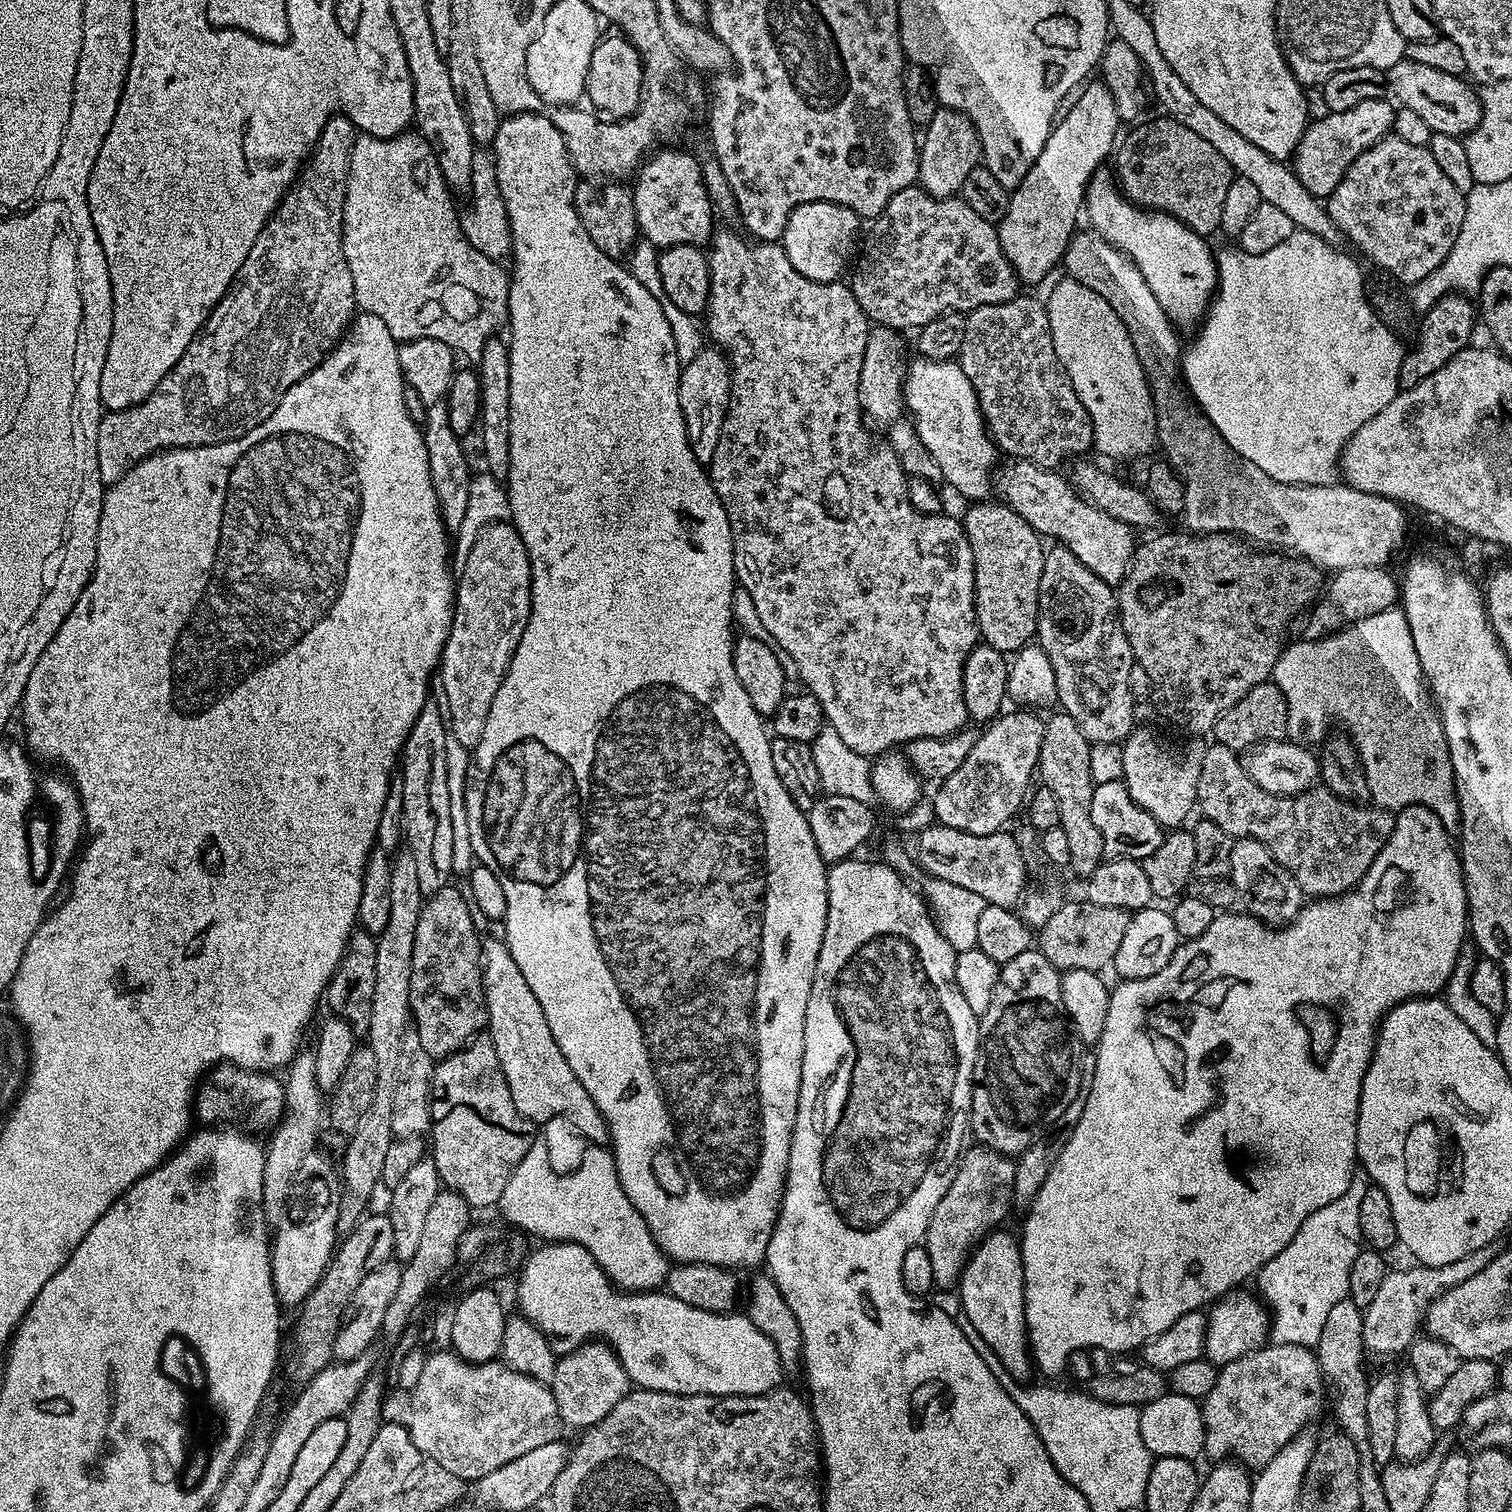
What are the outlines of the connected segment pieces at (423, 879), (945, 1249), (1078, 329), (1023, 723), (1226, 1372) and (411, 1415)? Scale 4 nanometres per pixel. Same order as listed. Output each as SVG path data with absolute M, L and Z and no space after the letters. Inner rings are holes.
M429 698L422 706L420 713L414 718L414 726L410 726L410 734L404 743L404 750L398 760L398 782L402 786L402 806L404 807L404 836L406 837L407 851L412 853L414 863L418 869L418 886L420 892L425 898L434 895L438 890L449 887L450 881L453 879L454 873L452 871L451 858L453 857L454 845L454 826L450 823L450 790L446 786L446 738L450 735L447 724L442 722L442 714L438 714L438 703L435 699Z
M983 1146L969 1147L958 1161L952 1176L950 1190L938 1202L934 1218L930 1218L922 1247L930 1254L930 1266L934 1269L934 1285L955 1289L960 1283L964 1263L972 1249L988 1235L1001 1227L1000 1224L1014 1208L1014 1170L1016 1160Z
M1064 278L1061 284L1053 286L1052 293L1046 296L1046 307L1054 350L1090 418L1095 451L1100 451L1104 456L1144 456L1151 448L1155 449L1158 441L1152 392L1148 389L1148 380L1138 362L1138 354L1132 350L1130 334L1118 314L1110 310L1110 306L1097 292L1071 278Z
M1016 708L1012 711L1014 712L1005 711L991 721L985 727L987 729L981 731L978 742L970 750L969 757L948 779L937 785L933 816L937 823L962 830L964 833L985 836L1001 831L1019 808L1021 811L1030 790L1030 780L1032 776L1034 778L1039 765L1045 721L1042 718L1040 720L1037 717L1039 715L1029 709Z
M1268 1342L1268 1345L1266 1345L1265 1348L1256 1348L1253 1352L1244 1352L1241 1356L1234 1357L1225 1368L1221 1367L1219 1371L1217 1371L1214 1390L1210 1390L1210 1394L1206 1394L1202 1401L1202 1418L1204 1419L1203 1455L1205 1457L1209 1456L1209 1458L1212 1459L1212 1462L1224 1462L1229 1458L1235 1458L1249 1470L1259 1470L1266 1467L1270 1462L1270 1458L1274 1458L1274 1454L1278 1454L1278 1450L1282 1450L1282 1446L1286 1446L1292 1439L1305 1431L1305 1429L1311 1425L1308 1423L1323 1410L1324 1388L1326 1392L1324 1373L1321 1372L1320 1364L1316 1361L1315 1351L1306 1346L1290 1346L1289 1344Z
M451 1350L436 1352L425 1359L418 1386L410 1390L410 1396L412 1405L408 1408L406 1427L414 1446L418 1446L422 1454L434 1458L438 1466L450 1470L450 1474L465 1482L480 1481L514 1458L538 1446L546 1446L546 1442L554 1442L562 1436L558 1406L551 1387L545 1381L516 1372L503 1362L469 1364Z

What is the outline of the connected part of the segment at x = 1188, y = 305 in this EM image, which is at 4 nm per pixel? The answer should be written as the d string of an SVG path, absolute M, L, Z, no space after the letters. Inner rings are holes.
M1104 166L1097 168L1096 173L1088 182L1087 190L1084 191L1086 220L1088 216L1089 222L1092 223L1089 224L1091 231L1106 238L1106 242L1110 242L1115 248L1125 252L1136 263L1138 270L1142 272L1142 278L1146 278L1146 286L1150 286L1154 298L1158 298L1158 306L1162 306L1169 320L1177 325L1190 324L1194 320L1195 322L1203 321L1210 301L1216 294L1216 282L1220 278L1216 269L1216 256L1208 249L1209 241L1199 236L1194 230L1190 230L1182 222L1178 222L1178 218L1133 204L1120 191L1115 175L1109 169L1107 172L1106 169L1107 167Z

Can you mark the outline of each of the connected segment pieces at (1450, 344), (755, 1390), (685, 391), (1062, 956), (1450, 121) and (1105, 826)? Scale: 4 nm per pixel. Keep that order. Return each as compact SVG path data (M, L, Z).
M1449 294L1443 296L1434 306L1430 306L1428 311L1419 317L1420 333L1416 336L1416 348L1409 347L1404 353L1404 361L1400 367L1400 387L1401 389L1410 386L1418 386L1422 378L1430 378L1434 370L1442 370L1454 354L1458 354L1464 348L1473 343L1472 327L1477 327L1478 312L1467 295Z
M544 1242L536 1247L529 1251L528 1259L524 1261L518 1273L520 1281L516 1284L516 1300L520 1303L519 1311L522 1315L532 1324L537 1324L545 1336L554 1338L551 1341L553 1352L557 1354L572 1352L581 1344L591 1341L593 1338L599 1338L609 1348L616 1351L616 1356L622 1362L629 1381L637 1389L649 1392L669 1392L679 1396L765 1396L772 1389L781 1387L782 1380L780 1380L780 1376L782 1377L782 1369L778 1358L778 1350L774 1350L774 1342L770 1342L770 1338L766 1338L766 1334L762 1334L762 1330L758 1330L758 1326L754 1326L754 1322L750 1322L747 1315L740 1314L740 1316L736 1316L735 1311L707 1312L706 1310L698 1310L694 1306L686 1306L686 1302L678 1302L678 1298L668 1295L667 1291L664 1290L650 1292L623 1291L609 1280L608 1275L602 1270L602 1266L598 1266L598 1262L594 1262L594 1258L590 1258L590 1250L586 1250L577 1244Z
M715 346L701 348L699 354L680 369L678 402L682 406L686 438L690 442L690 450L694 450L694 458L705 466L711 465L714 458L714 450L722 434L722 422L728 413L731 389L732 367L728 364L728 356Z
M1087 898L1079 899L1065 899L1060 908L1050 914L1050 922L1038 930L1038 950L1061 973L1070 970L1103 973L1104 967L1107 969L1111 965L1114 954L1118 954L1130 916L1114 906L1098 906Z
M1407 58L1400 60L1386 72L1387 91L1399 107L1414 110L1432 132L1461 138L1472 132L1483 117L1479 106L1468 108L1467 83L1469 84L1469 81L1464 76L1446 74L1443 70L1434 70L1423 62L1414 62Z
M1123 779L1096 784L1092 789L1090 798L1090 818L1094 818L1094 826L1098 826L1098 833L1102 836L1103 855L1108 858L1121 856L1127 860L1143 861L1158 846L1162 846L1166 832L1161 828L1160 823L1134 798L1130 798L1128 788L1124 785Z

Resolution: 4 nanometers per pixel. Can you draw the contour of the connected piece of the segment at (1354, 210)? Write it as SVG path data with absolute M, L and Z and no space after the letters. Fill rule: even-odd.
M1389 134L1383 136L1370 150L1358 154L1350 162L1350 170L1338 186L1326 197L1326 207L1334 226L1345 241L1349 240L1361 257L1373 260L1384 272L1389 272L1400 284L1415 286L1446 262L1446 254L1454 250L1462 218L1466 218L1466 196L1446 178L1446 173L1434 162L1428 147L1410 145L1402 138Z

